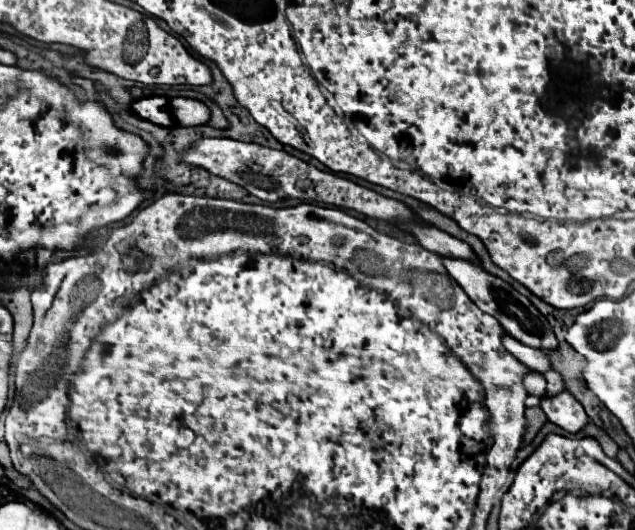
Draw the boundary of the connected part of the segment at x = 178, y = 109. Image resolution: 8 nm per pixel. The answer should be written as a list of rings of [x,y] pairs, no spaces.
[[[176,97],[176,99],[170,99],[168,103],[170,103],[170,115],[174,117],[176,125],[180,125],[180,127],[204,125],[210,119],[208,107],[196,99]]]

